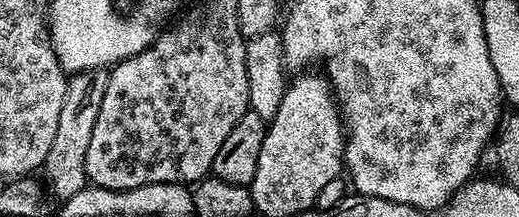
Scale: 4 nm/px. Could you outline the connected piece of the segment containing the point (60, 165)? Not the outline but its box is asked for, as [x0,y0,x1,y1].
[41,70,109,201]

